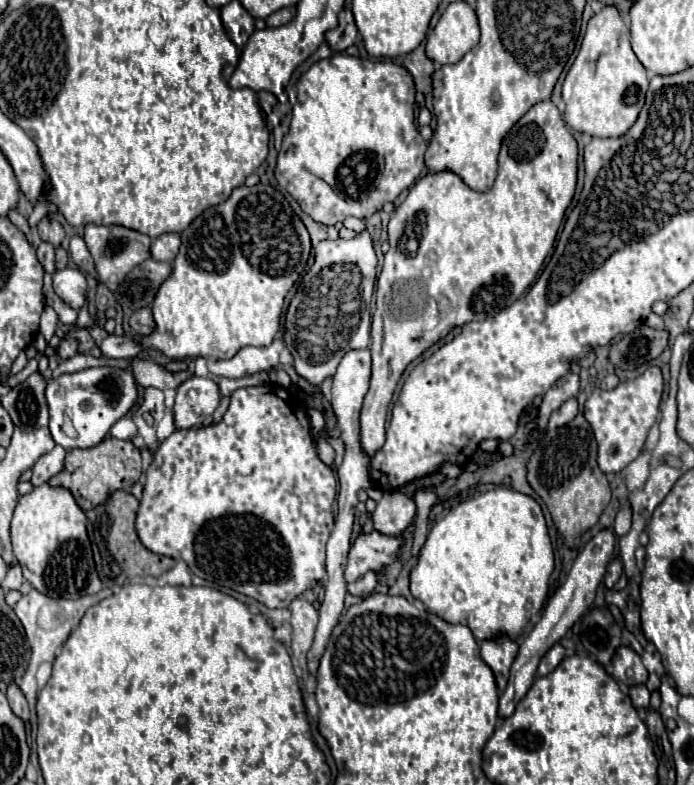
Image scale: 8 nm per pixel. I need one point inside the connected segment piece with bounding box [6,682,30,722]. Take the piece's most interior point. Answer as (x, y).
(18, 703)

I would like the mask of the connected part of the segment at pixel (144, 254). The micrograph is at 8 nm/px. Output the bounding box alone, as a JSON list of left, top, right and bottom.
[84,224,152,292]

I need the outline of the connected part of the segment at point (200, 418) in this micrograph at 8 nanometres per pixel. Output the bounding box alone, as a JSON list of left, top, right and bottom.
[174,376,220,428]

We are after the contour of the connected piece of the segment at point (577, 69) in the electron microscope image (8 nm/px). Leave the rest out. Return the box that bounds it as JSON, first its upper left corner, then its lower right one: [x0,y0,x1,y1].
[562,6,648,138]

